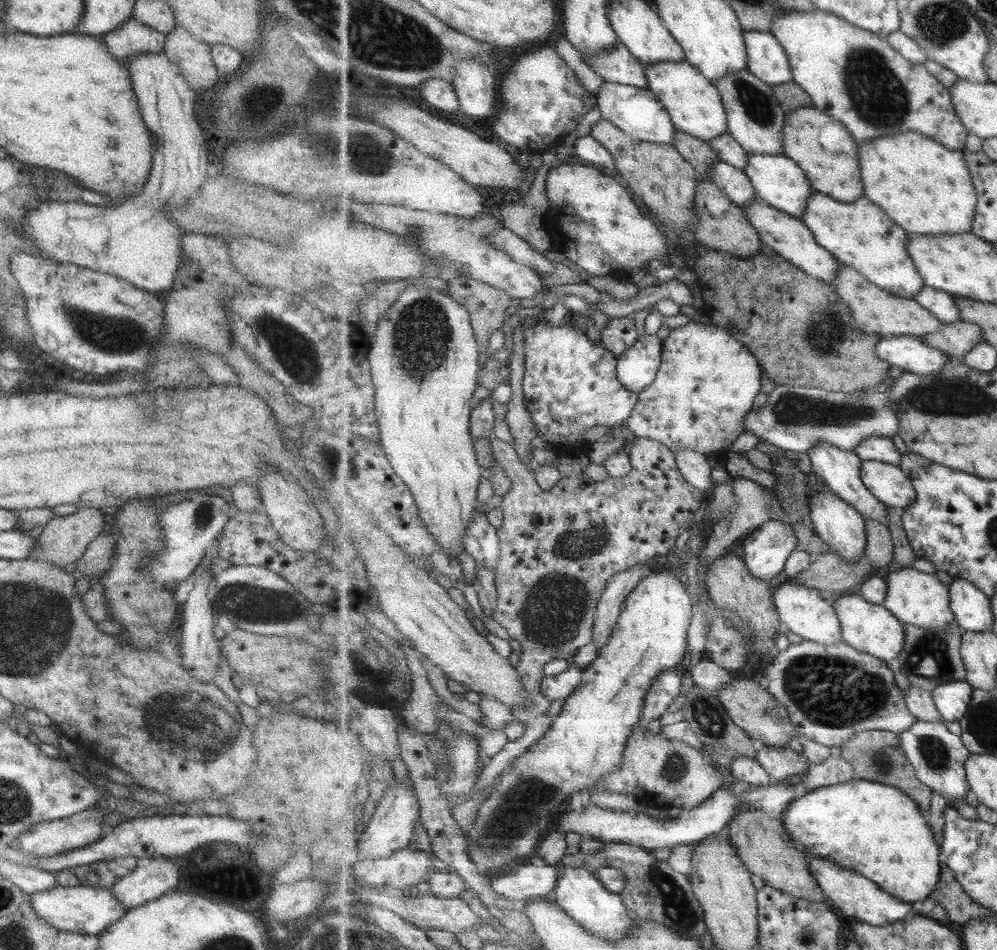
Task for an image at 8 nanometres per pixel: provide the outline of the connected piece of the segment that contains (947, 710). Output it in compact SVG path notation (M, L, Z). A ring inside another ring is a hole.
M967 680L948 682L935 688L932 695L945 721L960 721L967 714L974 689Z

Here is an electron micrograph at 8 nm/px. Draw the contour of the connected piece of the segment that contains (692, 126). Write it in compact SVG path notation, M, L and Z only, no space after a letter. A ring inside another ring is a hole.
M685 60L679 62L661 61L645 65L645 67L648 88L665 105L677 129L706 141L712 141L729 131L727 112L719 89L712 80L703 76L703 73L695 65Z

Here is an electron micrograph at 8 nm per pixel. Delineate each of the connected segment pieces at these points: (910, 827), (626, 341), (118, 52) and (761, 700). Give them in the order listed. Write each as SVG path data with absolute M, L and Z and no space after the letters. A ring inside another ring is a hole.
M855 778L797 798L782 822L798 848L809 856L827 856L827 860L863 872L893 896L919 902L933 897L942 880L943 865L939 858L941 844L935 842L923 813L903 789Z
M612 317L601 332L601 342L619 357L638 336L639 330L631 319Z
M128 17L113 30L98 36L105 48L126 68L128 56L146 52L161 53L164 49L164 34Z
M738 679L719 690L718 695L735 724L747 731L752 739L760 740L764 745L777 749L787 747L793 739L802 740L797 734L789 709L781 704L774 694L761 688L759 681Z

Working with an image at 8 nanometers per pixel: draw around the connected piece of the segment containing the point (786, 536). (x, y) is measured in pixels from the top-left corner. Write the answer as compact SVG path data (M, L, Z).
M769 520L743 543L744 559L750 571L761 580L781 574L790 556L798 550L799 540L791 525Z

